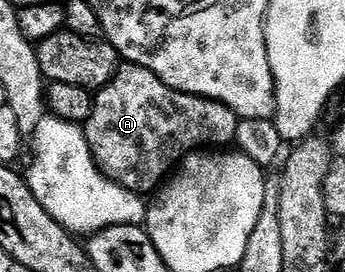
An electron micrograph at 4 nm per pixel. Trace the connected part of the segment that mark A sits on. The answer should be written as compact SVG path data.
M124 64L110 84L95 91L92 114L83 131L96 167L111 182L148 196L187 154L201 148L231 147L236 140L237 123L236 113L221 102L180 94L154 72Z

